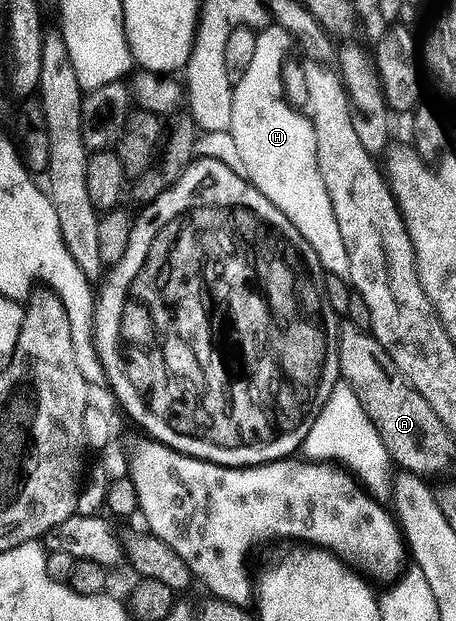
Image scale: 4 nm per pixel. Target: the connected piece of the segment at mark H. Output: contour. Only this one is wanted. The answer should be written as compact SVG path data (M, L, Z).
M269 26L257 35L254 59L234 84L234 114L230 131L247 167L248 183L270 198L270 202L274 202L274 206L294 222L296 232L310 242L329 277L337 276L348 282L352 279L350 256L346 254L346 242L341 241L337 230L326 182L322 182L322 174L318 170L314 123L303 111L284 101L284 59L291 44L294 44L293 37L275 26Z

